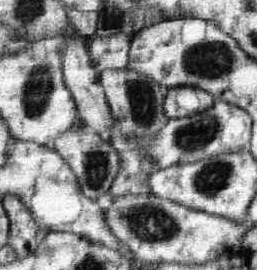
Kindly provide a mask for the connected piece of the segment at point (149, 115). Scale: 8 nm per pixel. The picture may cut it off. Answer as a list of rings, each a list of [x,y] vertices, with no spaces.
[[[129,67],[103,70],[99,72],[99,78],[106,91],[111,113],[118,119],[109,137],[122,157],[122,166],[110,189],[110,195],[151,194],[150,175],[157,171],[158,162],[148,151],[144,151],[144,147],[153,138],[158,138],[161,130],[169,123],[165,109],[167,90],[148,75]]]

